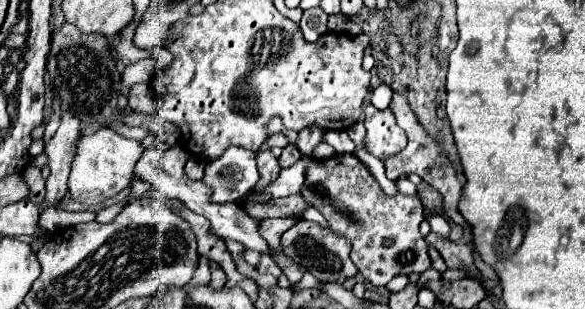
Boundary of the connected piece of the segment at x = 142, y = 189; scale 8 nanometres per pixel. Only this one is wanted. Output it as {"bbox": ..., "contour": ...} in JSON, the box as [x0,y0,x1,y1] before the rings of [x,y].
{"bbox":[123,180,151,204],"contour":[[[139,180],[139,181],[134,182],[131,185],[131,193],[129,197],[127,197],[127,199],[125,199],[123,203],[126,204],[127,201],[145,199],[144,195],[150,189],[151,189],[150,184],[145,181]]]}

